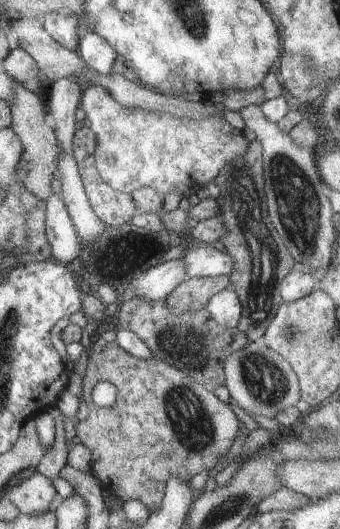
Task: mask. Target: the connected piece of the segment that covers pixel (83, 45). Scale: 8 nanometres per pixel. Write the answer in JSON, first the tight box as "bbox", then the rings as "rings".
{"bbox":[77,29,118,74],"rings":[[[83,29],[80,33],[80,42],[78,42],[77,53],[86,63],[86,66],[98,74],[112,74],[113,66],[118,54],[116,50],[96,32],[90,29]]]}

